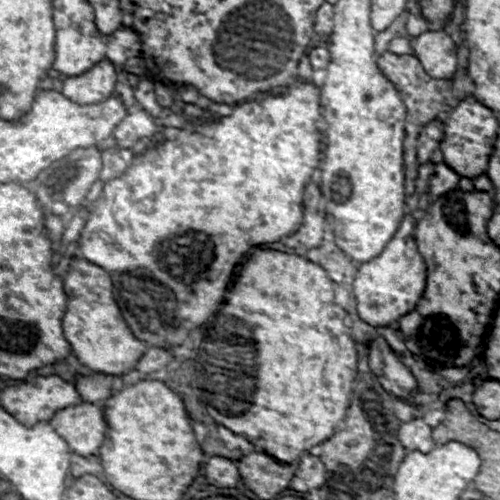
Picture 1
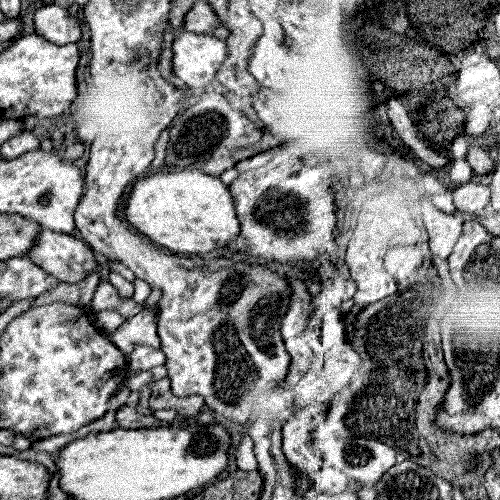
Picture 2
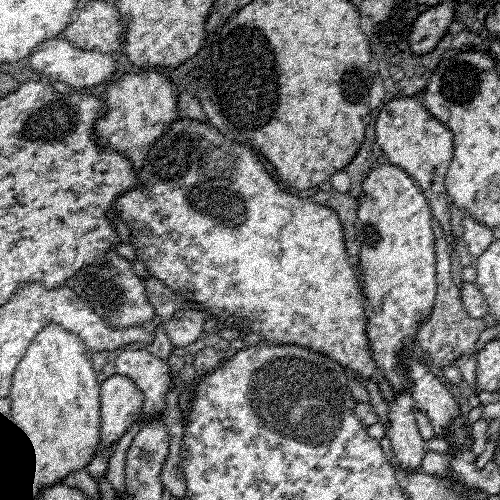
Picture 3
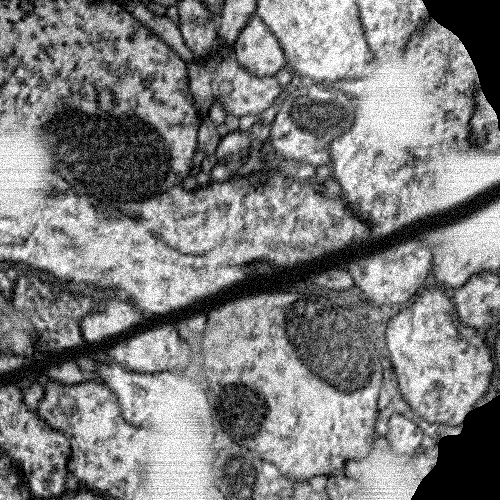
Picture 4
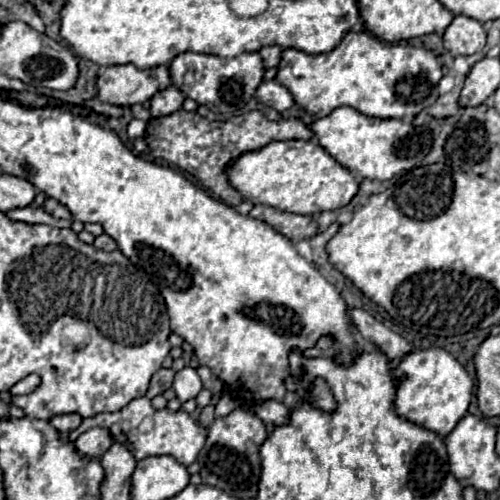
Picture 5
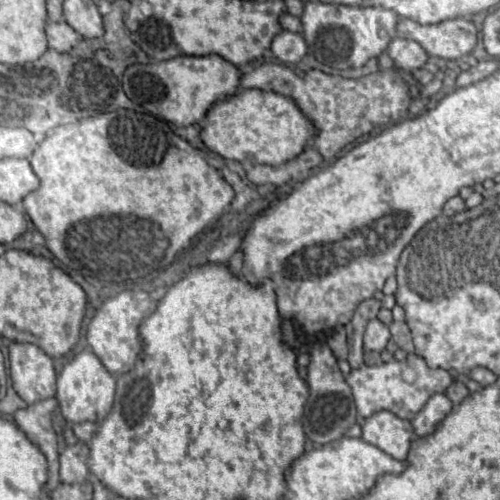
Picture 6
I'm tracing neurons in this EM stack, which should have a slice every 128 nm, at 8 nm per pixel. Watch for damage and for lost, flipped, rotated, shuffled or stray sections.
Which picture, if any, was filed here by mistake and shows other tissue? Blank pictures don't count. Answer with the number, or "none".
2

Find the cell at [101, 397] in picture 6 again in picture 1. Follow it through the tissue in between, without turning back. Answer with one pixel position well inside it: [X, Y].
[30, 402]

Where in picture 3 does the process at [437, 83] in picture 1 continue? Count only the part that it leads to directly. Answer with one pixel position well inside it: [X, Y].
[449, 333]

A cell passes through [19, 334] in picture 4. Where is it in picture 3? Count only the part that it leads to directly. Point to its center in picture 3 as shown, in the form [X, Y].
[473, 303]

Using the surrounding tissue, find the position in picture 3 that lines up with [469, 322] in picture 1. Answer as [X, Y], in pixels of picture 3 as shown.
[490, 100]

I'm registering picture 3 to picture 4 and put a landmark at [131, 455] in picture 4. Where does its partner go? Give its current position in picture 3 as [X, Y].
[470, 115]

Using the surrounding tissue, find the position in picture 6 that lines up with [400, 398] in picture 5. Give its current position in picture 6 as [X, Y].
[160, 345]

